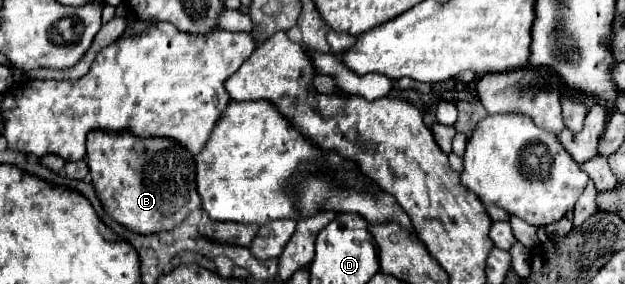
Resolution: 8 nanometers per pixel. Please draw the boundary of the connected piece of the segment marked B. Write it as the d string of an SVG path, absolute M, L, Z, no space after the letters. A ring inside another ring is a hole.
M92 131L88 135L86 163L96 197L106 213L134 233L152 235L170 231L202 203L194 181L194 157L170 139L142 139L128 133L108 135L104 131Z

